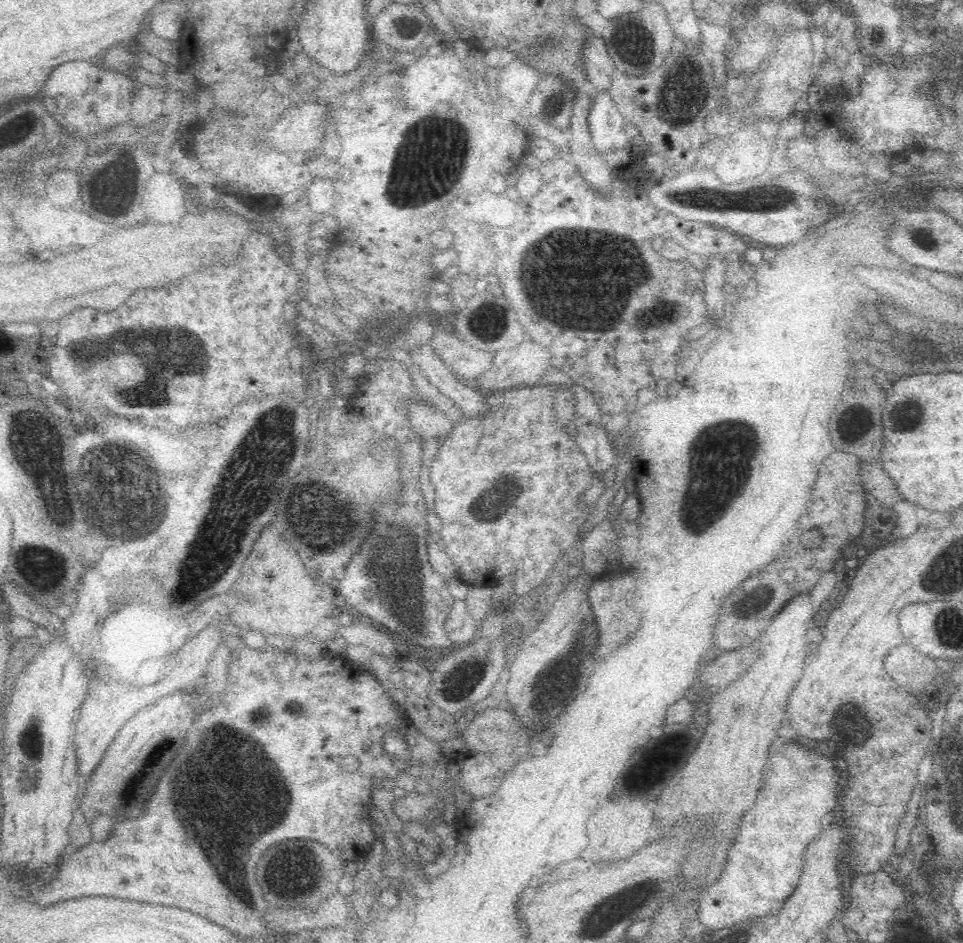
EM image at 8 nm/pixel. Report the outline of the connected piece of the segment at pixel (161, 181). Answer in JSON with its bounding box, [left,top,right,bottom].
[142,174,186,220]

